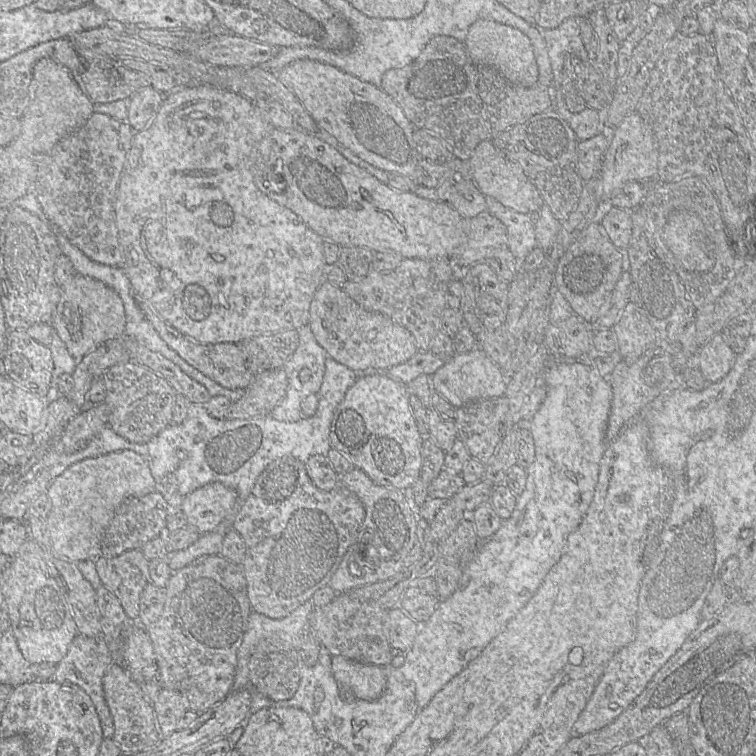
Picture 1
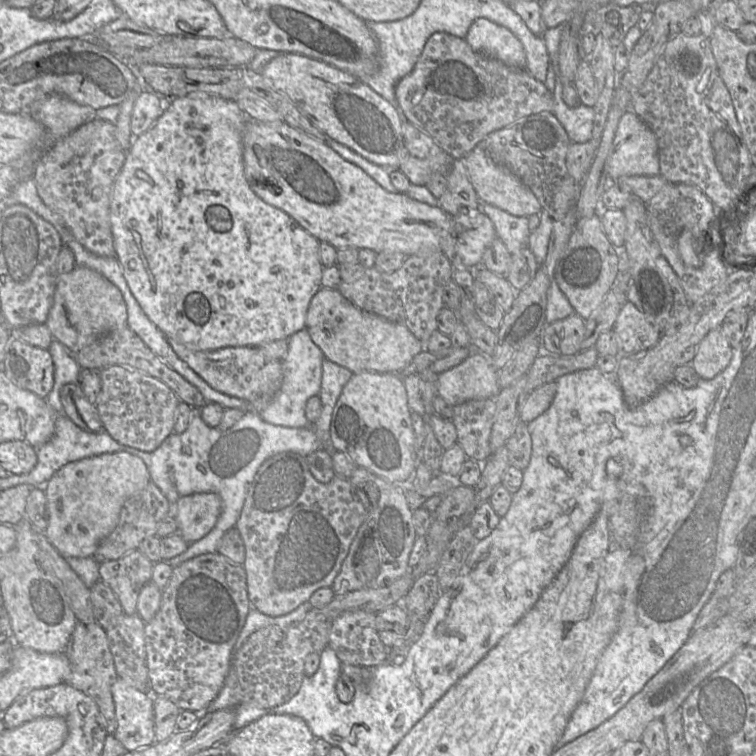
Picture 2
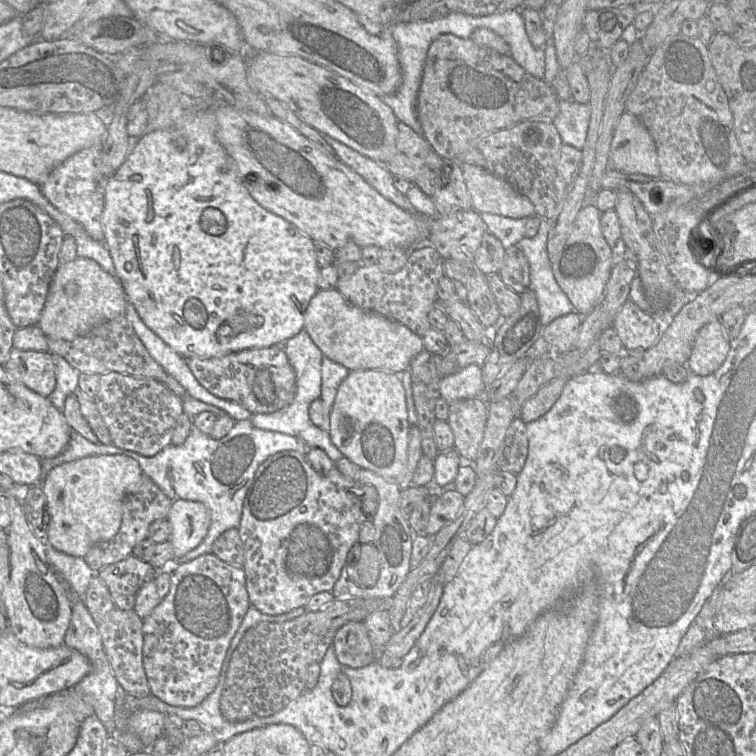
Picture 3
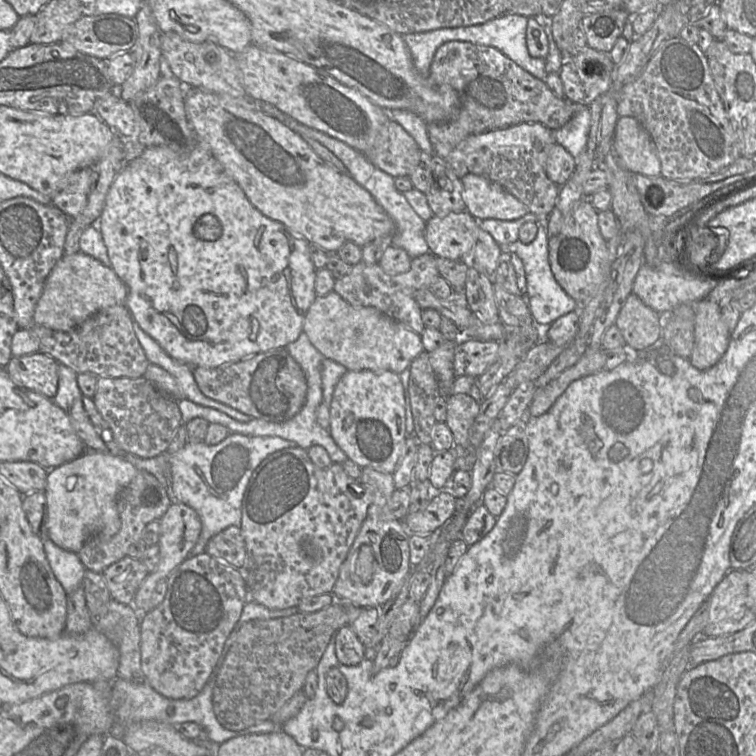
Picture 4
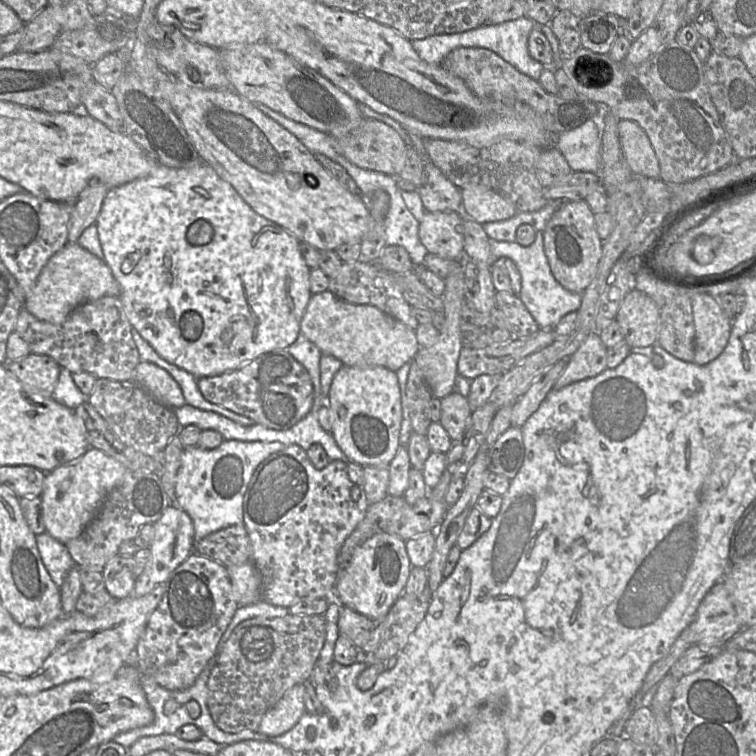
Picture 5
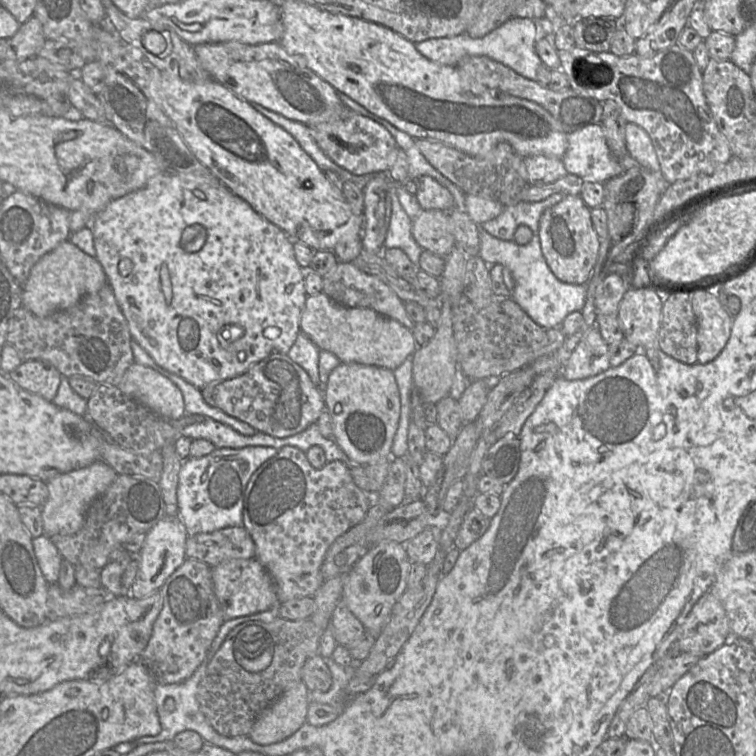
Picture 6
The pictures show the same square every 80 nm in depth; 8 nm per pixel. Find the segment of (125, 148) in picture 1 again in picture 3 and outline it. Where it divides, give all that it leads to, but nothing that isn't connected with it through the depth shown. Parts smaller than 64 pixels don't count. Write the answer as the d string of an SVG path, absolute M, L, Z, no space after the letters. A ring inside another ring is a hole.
M102 145L78 151L55 167L40 185L40 189L53 206L80 223L93 239L104 242L105 187L104 178L100 174L101 153Z

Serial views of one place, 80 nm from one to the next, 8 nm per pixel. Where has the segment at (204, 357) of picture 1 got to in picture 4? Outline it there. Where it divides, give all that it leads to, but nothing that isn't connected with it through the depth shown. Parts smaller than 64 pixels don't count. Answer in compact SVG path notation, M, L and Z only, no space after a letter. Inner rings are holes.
M285 348L255 354L214 368L192 367L201 392L253 418L274 423L292 419L306 400L307 383L303 370Z

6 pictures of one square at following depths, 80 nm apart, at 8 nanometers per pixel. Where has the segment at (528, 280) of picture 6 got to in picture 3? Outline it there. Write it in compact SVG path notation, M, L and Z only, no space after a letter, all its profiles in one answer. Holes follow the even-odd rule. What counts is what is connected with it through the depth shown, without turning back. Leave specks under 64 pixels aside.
M539 217L539 219L540 226L536 236L532 238L524 237L517 243L516 247L524 253L528 260L530 270L530 290L536 295L541 323L543 328L545 328L545 326L549 325L556 318L574 312L574 306L560 288L553 275L552 265L547 252L547 241L551 227L551 220L546 217Z

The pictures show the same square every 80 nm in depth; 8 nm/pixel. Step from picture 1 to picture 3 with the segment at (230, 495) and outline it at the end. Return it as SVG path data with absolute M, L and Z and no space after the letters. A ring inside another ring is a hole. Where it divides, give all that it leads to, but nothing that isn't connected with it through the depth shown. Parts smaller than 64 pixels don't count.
M181 498L172 501L167 519L172 526L172 532L168 540L173 546L174 560L176 561L203 541L211 524L210 510L204 503Z

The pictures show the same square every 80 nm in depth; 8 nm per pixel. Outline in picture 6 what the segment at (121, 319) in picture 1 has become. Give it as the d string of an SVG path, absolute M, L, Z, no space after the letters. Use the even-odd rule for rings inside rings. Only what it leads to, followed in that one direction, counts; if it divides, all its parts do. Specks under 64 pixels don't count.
M67 239L44 254L31 268L22 286L22 306L37 317L47 317L74 306L85 296L99 291L107 282L107 276L97 258Z

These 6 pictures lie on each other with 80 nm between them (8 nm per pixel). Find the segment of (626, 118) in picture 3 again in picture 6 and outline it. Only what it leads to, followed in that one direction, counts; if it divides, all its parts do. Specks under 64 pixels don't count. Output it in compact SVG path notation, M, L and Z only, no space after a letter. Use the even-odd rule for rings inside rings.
M627 122L625 126L625 144L627 153L642 168L653 172L661 172L653 144L645 130L634 123Z

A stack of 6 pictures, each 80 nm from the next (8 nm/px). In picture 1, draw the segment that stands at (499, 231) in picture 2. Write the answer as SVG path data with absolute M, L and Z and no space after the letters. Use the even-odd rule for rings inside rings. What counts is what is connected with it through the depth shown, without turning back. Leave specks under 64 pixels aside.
M486 196L486 202L488 212L500 220L507 229L507 247L516 260L516 275L524 275L524 260L537 247L536 225L531 221L529 214L507 208L491 196Z

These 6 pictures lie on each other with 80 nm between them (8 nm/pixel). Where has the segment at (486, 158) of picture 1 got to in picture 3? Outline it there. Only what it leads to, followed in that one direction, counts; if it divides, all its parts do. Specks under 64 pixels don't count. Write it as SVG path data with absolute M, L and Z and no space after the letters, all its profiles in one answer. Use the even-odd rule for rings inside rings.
M462 164L462 170L473 209L478 213L513 219L530 218L535 215L532 202L507 181L472 164Z

